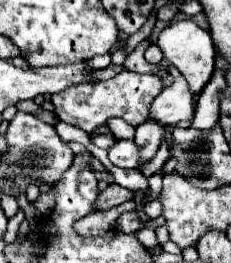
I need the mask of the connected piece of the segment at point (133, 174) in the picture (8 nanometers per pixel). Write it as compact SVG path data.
M113 167L113 179L121 187L127 187L129 191L145 191L147 189L147 179L141 175L139 169L117 169Z

